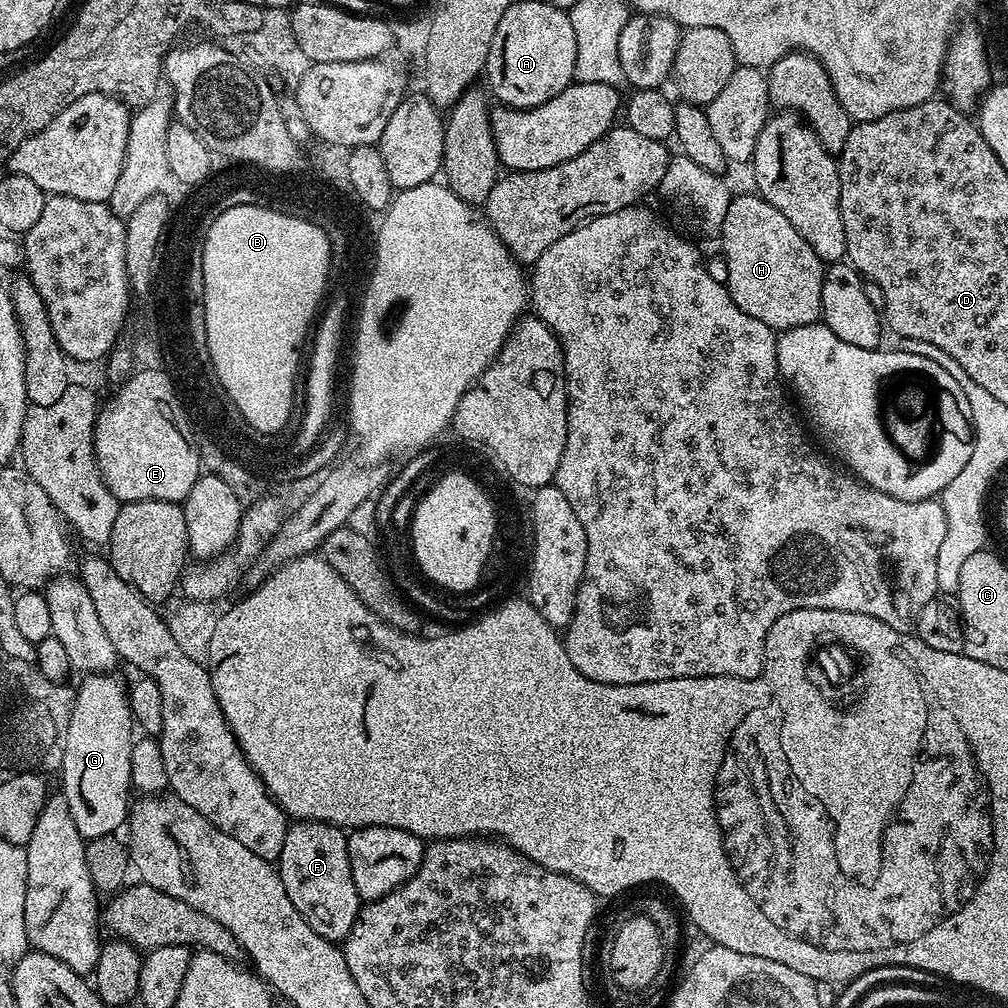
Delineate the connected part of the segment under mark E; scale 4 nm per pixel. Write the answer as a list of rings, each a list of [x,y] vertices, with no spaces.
[[[145,370],[123,381],[125,383],[108,400],[108,405],[96,413],[96,428],[92,431],[92,445],[96,451],[96,465],[108,489],[121,502],[139,500],[175,500],[182,502],[190,494],[194,482],[202,474],[200,455],[185,431],[186,413],[171,377],[158,370]]]

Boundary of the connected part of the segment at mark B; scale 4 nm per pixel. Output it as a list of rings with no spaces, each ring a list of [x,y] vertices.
[[[260,205],[234,206],[214,218],[205,236],[202,270],[206,342],[209,344],[212,368],[234,406],[241,411],[242,418],[267,436],[275,437],[276,432],[283,433],[288,427],[294,382],[301,371],[300,343],[308,327],[309,332],[313,327],[331,268],[332,252],[328,236],[312,218],[278,213]]]

